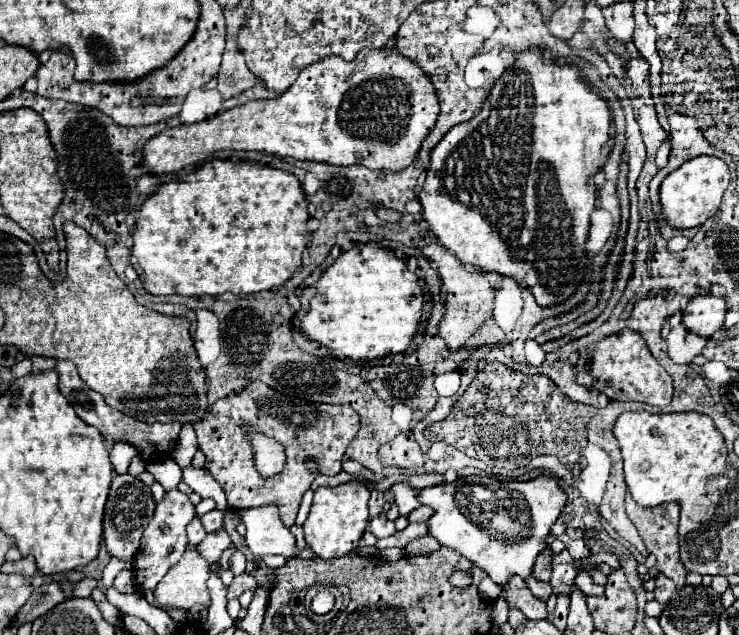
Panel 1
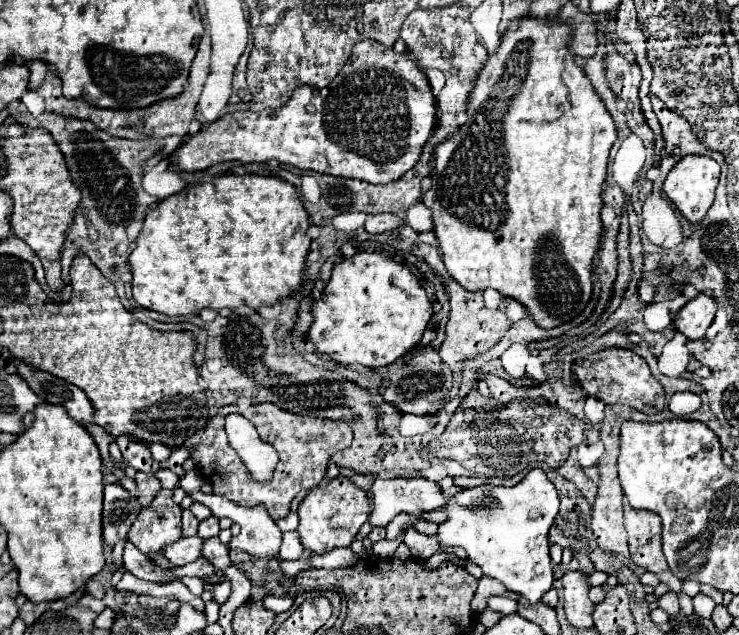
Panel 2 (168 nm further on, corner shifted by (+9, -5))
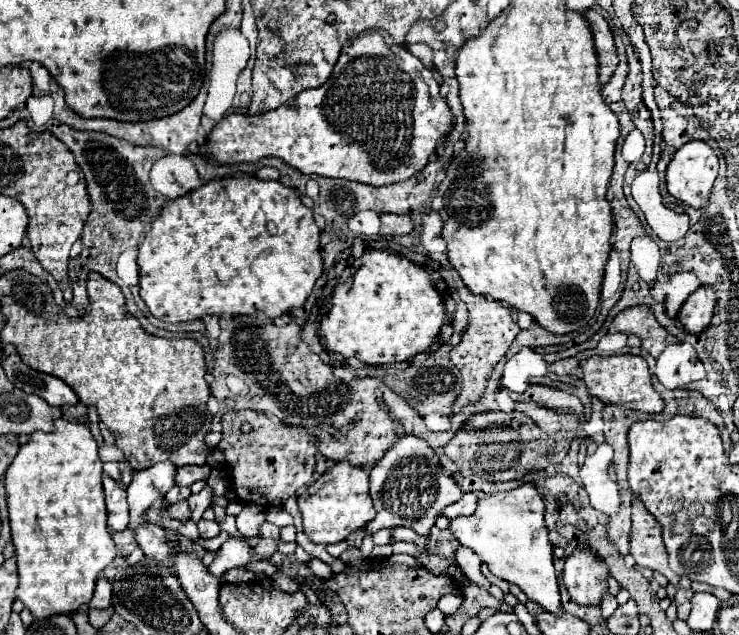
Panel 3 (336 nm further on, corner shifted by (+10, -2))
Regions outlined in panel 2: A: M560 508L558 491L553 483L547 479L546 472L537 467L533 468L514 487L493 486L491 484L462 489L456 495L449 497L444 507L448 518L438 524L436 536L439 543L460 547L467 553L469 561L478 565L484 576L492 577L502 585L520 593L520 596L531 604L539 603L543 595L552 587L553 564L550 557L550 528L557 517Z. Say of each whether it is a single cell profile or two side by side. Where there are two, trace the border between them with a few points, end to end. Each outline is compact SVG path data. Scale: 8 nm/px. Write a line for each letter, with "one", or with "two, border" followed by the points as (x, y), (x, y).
A: one

